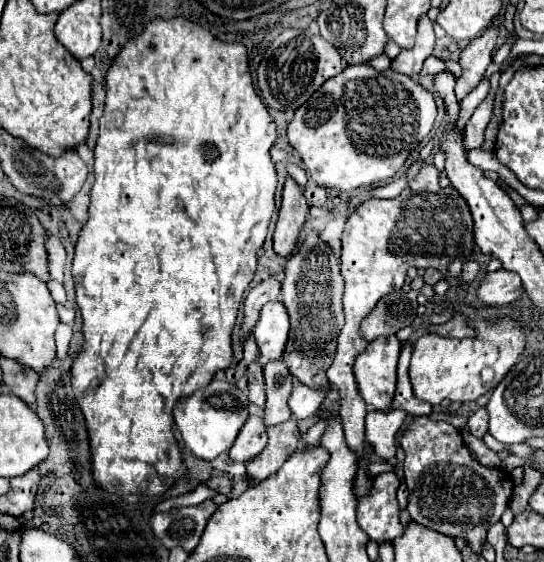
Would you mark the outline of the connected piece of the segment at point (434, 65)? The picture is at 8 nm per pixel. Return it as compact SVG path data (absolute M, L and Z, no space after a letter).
M433 55L429 56L423 64L420 74L421 75L436 75L437 73L445 70L445 64L443 61L434 57Z

